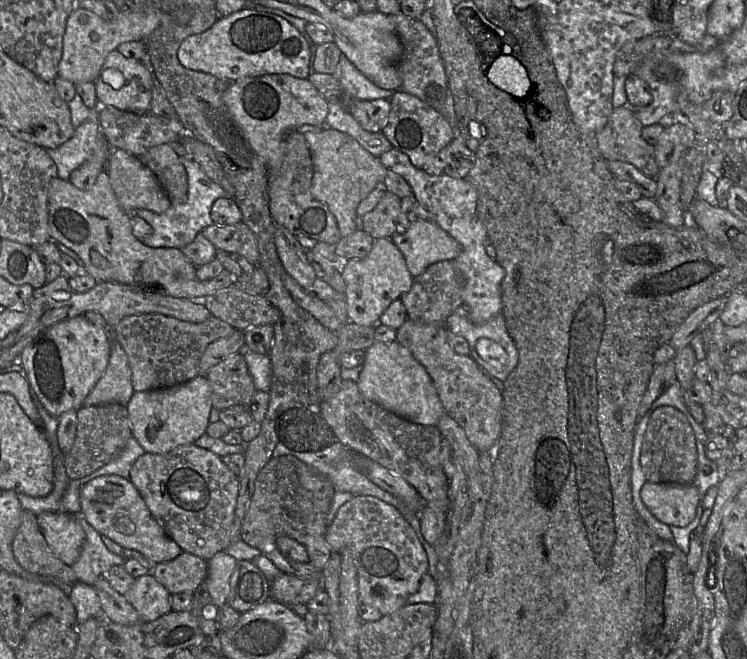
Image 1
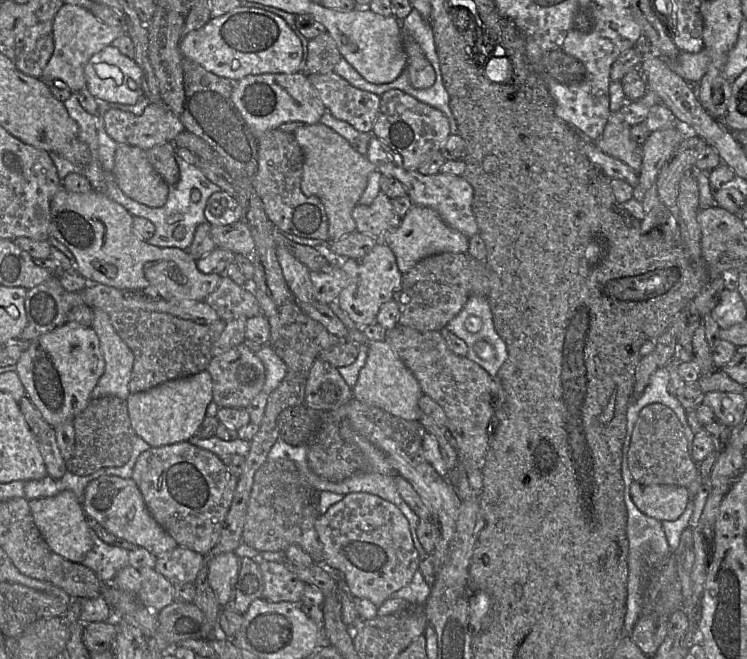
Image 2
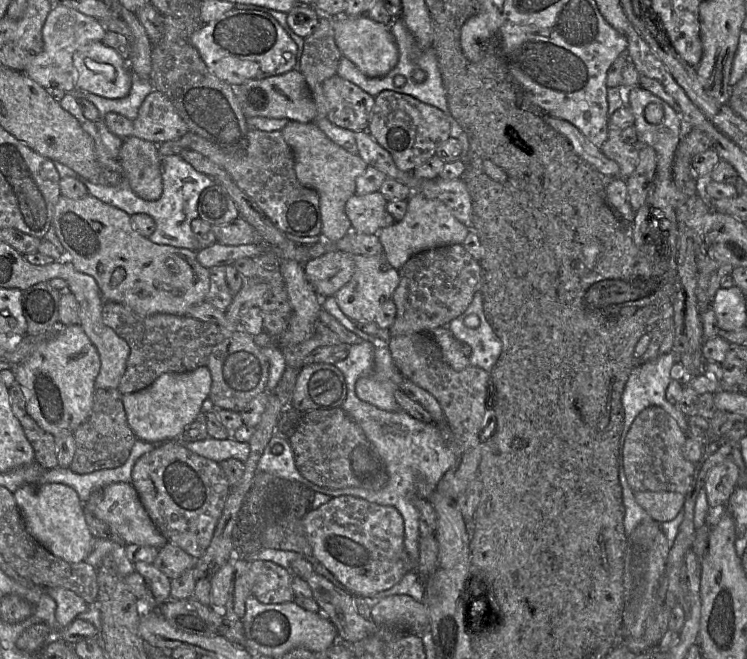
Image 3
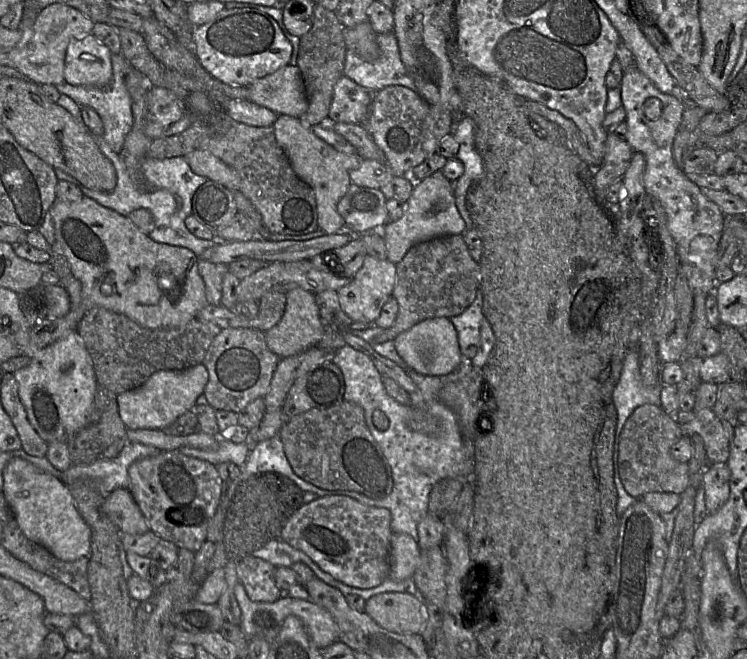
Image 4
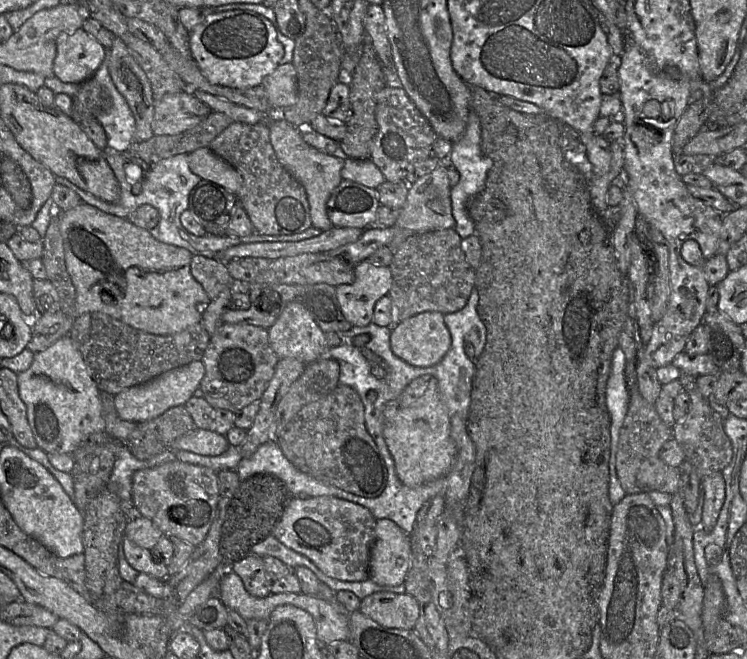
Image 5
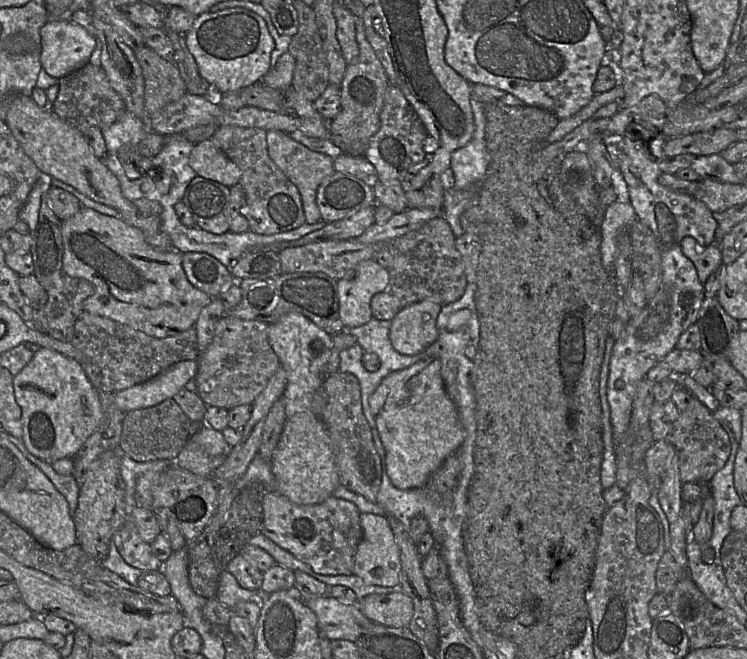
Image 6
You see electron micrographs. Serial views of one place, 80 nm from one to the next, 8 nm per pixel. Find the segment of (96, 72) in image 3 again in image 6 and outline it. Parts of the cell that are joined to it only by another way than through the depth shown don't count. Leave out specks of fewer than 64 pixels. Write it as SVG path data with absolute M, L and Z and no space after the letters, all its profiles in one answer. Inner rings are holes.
M50 18L40 29L39 60L42 69L51 77L61 79L91 61L96 38L68 18Z

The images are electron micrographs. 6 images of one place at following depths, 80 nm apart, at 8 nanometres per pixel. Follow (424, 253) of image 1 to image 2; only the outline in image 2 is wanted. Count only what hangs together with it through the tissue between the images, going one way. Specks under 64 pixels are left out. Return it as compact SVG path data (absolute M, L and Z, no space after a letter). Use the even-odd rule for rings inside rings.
M413 205L401 219L398 228L385 233L379 240L384 242L394 253L399 271L407 273L417 262L425 257L450 252L467 253L469 238L449 227L431 208Z

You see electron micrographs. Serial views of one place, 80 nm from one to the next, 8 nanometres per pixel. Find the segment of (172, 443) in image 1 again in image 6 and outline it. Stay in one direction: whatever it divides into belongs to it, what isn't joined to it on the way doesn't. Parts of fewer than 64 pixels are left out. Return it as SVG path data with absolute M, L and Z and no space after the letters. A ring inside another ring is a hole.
M198 361L177 362L146 382L116 392L114 402L124 413L155 406L173 398L190 380L195 379L197 372Z

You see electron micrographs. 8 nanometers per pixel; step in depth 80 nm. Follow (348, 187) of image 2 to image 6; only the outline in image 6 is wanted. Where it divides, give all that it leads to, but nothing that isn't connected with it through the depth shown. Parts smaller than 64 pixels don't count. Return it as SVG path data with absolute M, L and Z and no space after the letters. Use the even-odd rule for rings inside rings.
M268 130L266 141L269 157L297 186L300 192L306 222L309 224L319 222L322 219L322 216L316 203L317 188L325 177L331 175L335 171L333 158L323 153L310 150L303 144L291 138L286 132Z

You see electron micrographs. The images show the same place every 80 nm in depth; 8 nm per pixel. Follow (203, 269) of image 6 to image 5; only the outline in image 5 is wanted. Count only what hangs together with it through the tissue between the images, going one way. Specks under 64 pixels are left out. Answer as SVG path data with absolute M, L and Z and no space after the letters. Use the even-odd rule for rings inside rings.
M193 255L190 271L202 285L210 300L217 298L225 288L238 284L230 275L227 263L215 258Z

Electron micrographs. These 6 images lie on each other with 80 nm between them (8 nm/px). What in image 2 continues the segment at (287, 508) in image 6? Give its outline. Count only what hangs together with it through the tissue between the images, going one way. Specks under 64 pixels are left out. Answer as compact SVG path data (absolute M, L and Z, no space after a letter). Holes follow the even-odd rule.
M351 493L333 504L315 523L318 539L323 546L322 566L339 571L353 598L365 598L379 607L393 593L407 586L419 568L419 555L413 544L409 524L392 503L368 493Z

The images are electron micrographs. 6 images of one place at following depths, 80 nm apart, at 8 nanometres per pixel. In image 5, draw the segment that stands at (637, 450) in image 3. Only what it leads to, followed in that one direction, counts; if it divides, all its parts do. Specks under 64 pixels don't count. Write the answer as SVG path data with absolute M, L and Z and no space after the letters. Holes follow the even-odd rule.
M629 316L618 337L619 347L623 350L627 359L625 377L631 395L628 411L620 430L616 455L617 476L626 495L649 493L651 491L671 495L680 490L681 469L667 465L660 459L659 452L664 443L673 438L673 430L661 420L655 405L648 403L639 393L635 363L633 362L633 355L638 353L638 344L632 337L633 325L634 320Z

